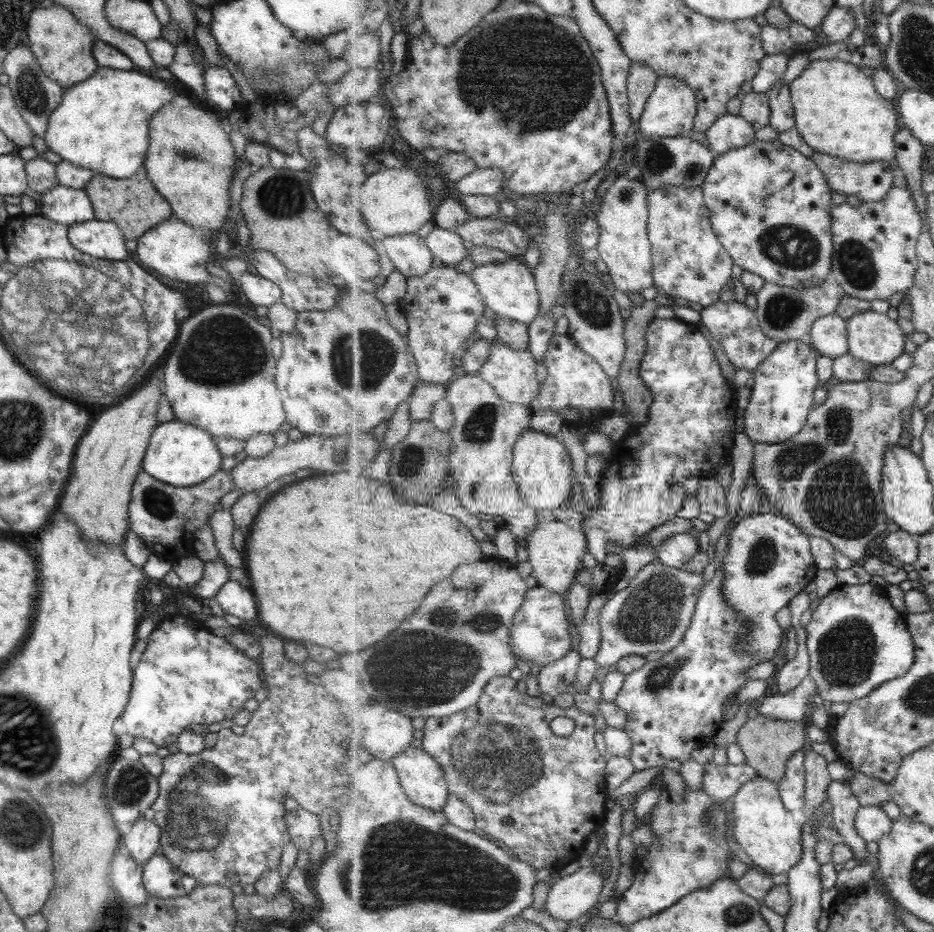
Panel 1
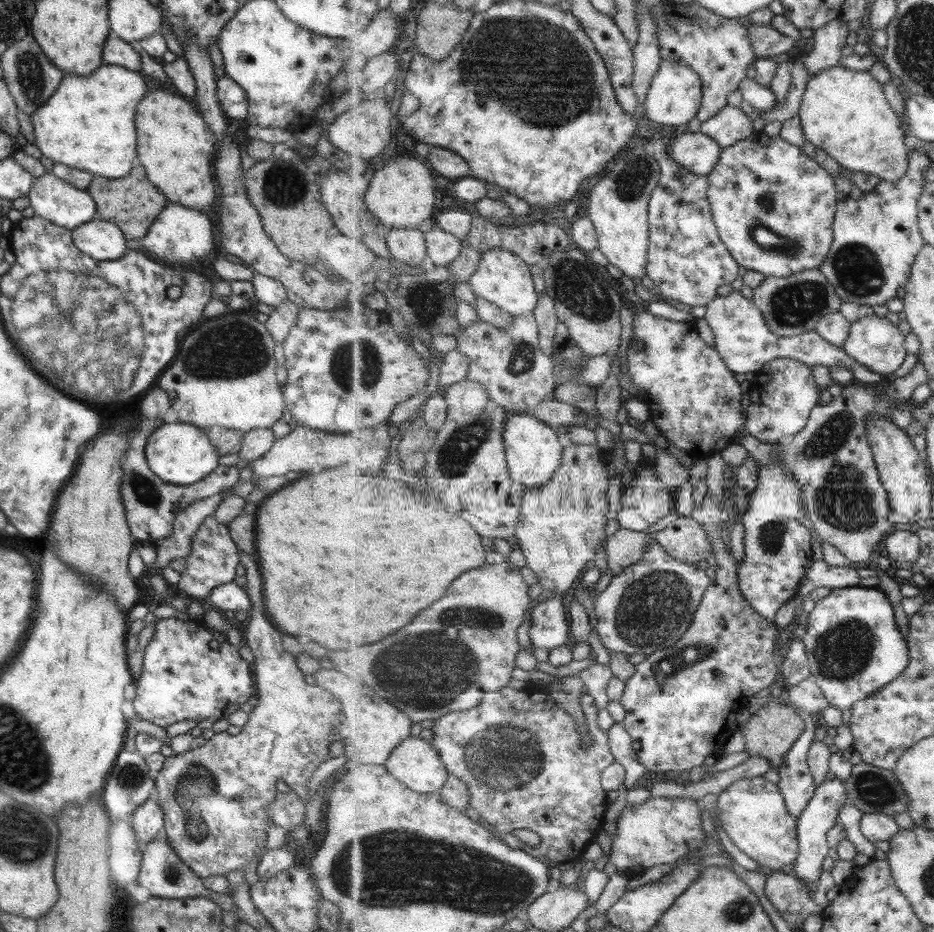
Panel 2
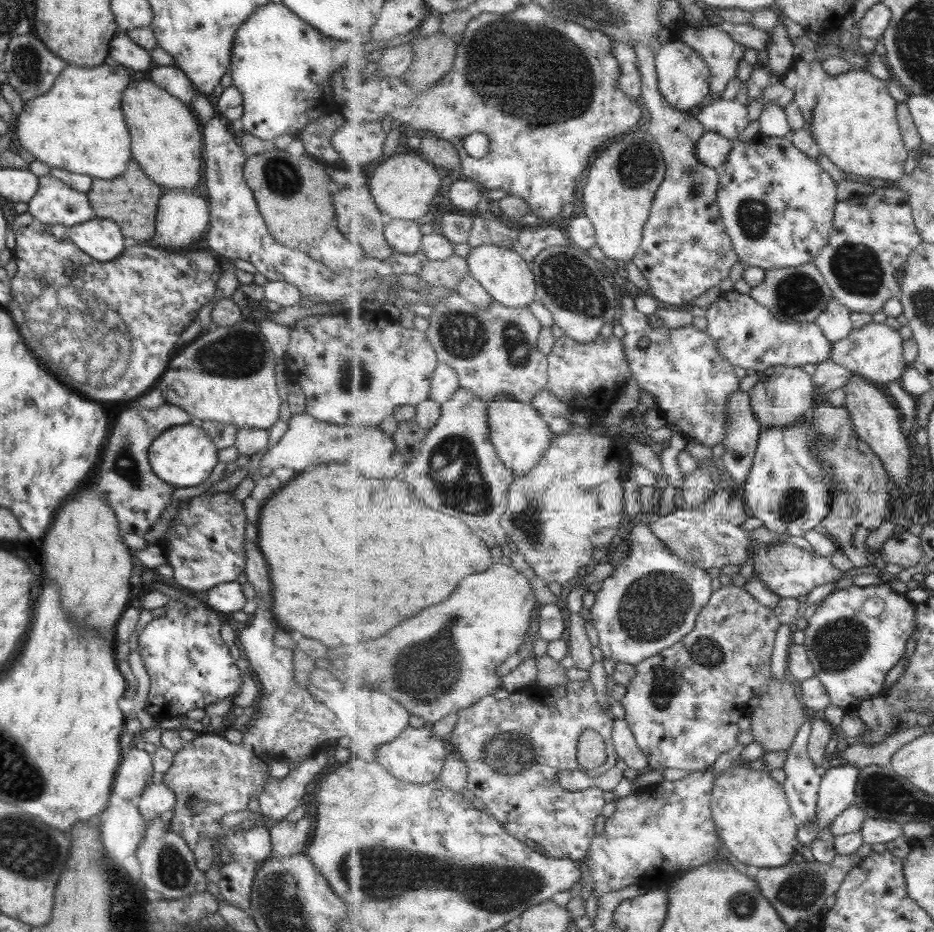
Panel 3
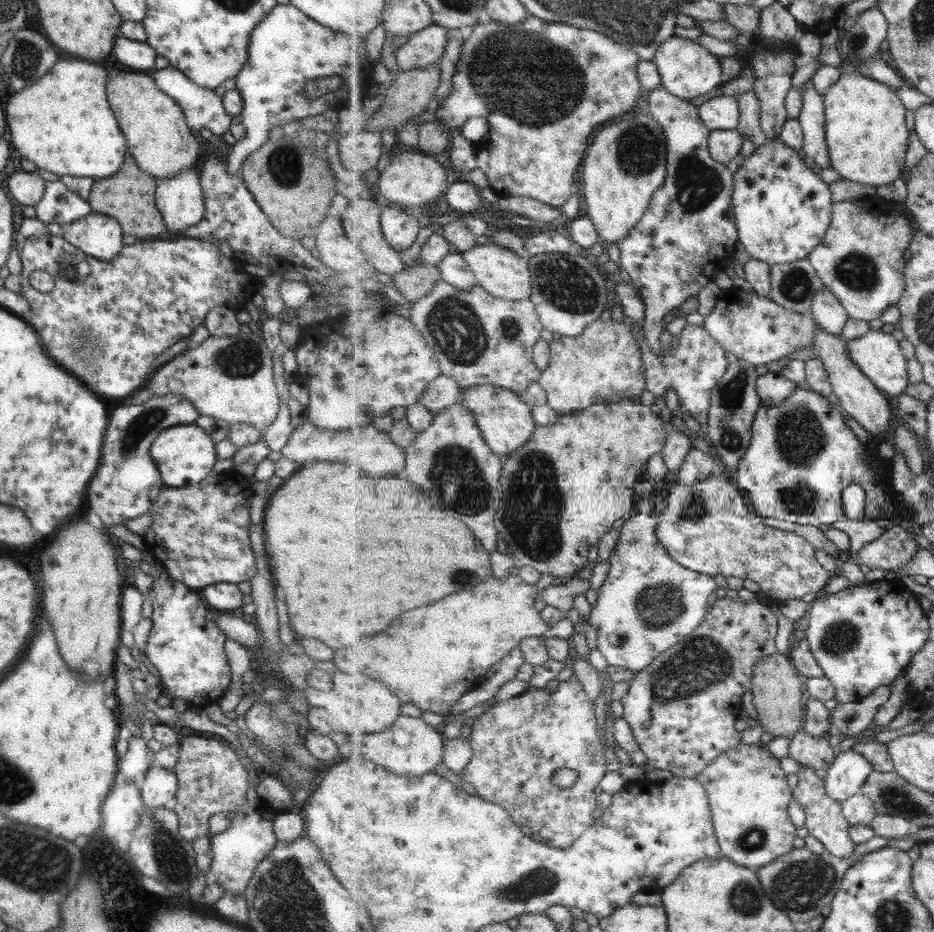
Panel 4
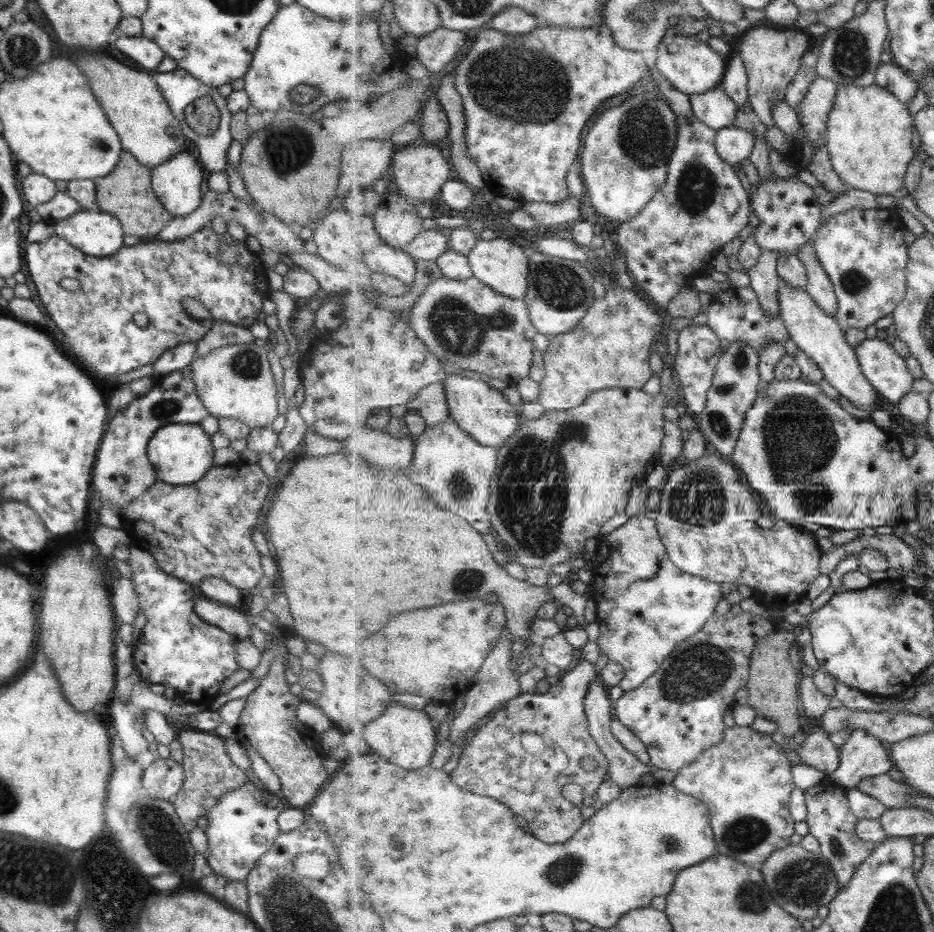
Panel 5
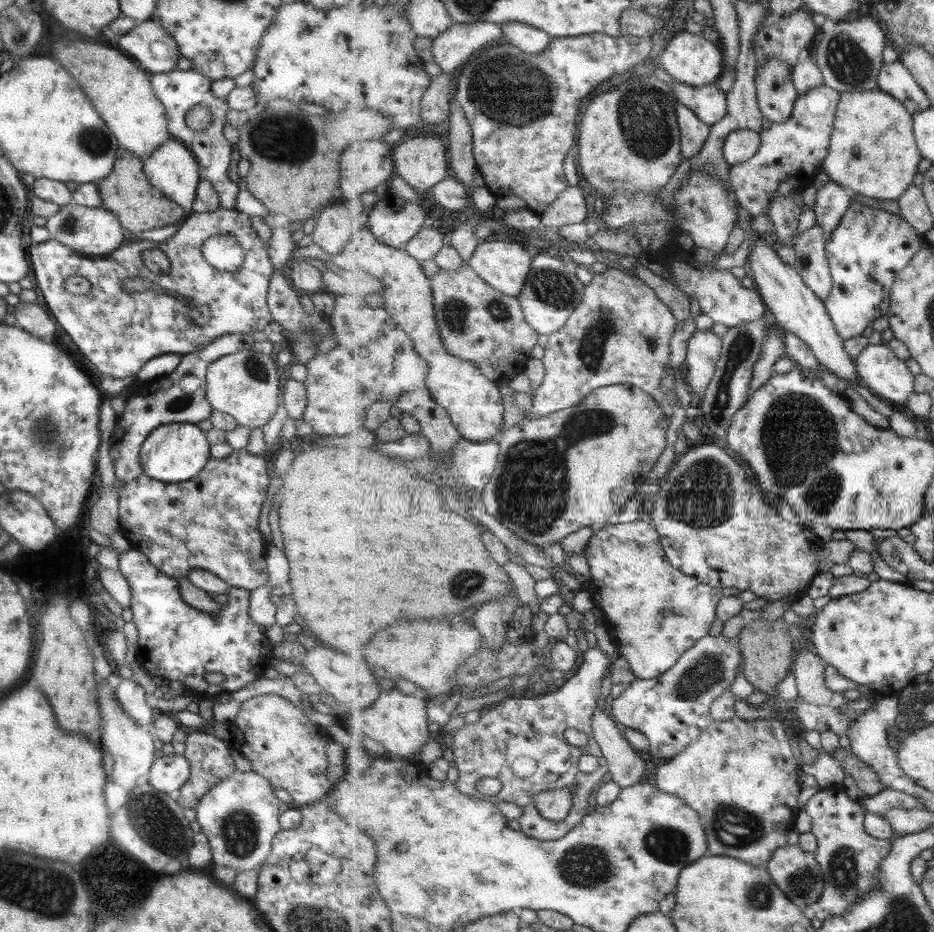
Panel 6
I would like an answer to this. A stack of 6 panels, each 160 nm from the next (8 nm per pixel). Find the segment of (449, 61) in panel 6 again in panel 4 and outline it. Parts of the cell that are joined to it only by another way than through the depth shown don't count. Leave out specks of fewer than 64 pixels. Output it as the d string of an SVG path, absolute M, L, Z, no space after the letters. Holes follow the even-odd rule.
M436 23L416 32L398 50L393 63L404 71L439 63L449 46L449 31Z

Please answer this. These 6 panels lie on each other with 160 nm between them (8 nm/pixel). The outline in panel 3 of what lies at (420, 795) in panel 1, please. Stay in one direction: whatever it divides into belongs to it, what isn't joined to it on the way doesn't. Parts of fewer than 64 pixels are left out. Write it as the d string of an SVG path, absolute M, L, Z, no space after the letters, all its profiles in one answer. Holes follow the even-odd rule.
M430 725L422 728L408 726L396 740L382 744L376 753L378 761L395 778L413 784L429 784L440 778L447 758L451 753L451 748L448 739L433 733Z

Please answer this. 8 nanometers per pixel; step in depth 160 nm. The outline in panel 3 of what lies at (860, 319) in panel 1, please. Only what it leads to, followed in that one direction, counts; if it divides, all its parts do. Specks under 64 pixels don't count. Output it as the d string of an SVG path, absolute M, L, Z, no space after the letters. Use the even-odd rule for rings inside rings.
M870 322L853 332L843 340L832 343L832 361L851 369L854 373L867 378L877 386L885 387L889 382L900 383L905 372L906 358L904 357L904 340L895 328L884 322Z

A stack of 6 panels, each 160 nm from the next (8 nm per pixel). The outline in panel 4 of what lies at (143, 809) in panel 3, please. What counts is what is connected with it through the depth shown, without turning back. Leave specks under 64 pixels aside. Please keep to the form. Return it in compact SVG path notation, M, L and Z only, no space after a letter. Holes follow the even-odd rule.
M152 763L138 785L138 791L146 806L161 808L174 797L176 786L177 779L172 770Z

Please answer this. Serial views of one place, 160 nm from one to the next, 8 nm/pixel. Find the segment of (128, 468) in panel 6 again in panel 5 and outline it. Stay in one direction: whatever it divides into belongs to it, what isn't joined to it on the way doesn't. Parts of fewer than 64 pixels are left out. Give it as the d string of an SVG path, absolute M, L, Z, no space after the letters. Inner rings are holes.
M220 320L212 322L207 332L195 342L194 356L200 357L210 350L229 343L251 343L255 338L248 329ZM188 367L157 377L155 386L119 410L107 424L95 456L90 478L91 503L110 504L121 509L145 494L156 481L155 469L146 456L146 447L153 433L169 424L198 425L208 416L195 395Z

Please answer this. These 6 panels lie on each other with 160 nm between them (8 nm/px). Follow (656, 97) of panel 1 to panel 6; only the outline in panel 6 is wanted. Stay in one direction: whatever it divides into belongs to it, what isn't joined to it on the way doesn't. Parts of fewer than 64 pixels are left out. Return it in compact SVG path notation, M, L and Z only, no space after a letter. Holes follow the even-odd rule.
M681 30L668 42L658 62L674 80L689 86L715 85L725 71L725 59L722 50L703 34L692 34Z

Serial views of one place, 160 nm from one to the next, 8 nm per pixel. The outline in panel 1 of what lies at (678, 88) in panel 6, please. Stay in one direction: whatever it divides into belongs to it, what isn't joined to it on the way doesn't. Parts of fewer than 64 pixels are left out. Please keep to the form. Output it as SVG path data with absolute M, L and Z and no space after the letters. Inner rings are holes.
M727 113L719 117L705 134L709 146L718 155L751 144L756 140L756 127L740 114Z

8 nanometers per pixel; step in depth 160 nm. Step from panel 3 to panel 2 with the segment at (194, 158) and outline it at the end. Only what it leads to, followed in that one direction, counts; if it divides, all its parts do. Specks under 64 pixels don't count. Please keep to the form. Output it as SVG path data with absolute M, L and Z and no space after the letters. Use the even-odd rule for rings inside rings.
M148 89L136 106L135 130L137 134L137 158L145 168L147 180L168 200L168 204L179 204L185 208L206 212L213 206L215 178L213 161L216 156L216 140L201 113L192 101L166 93L160 89Z

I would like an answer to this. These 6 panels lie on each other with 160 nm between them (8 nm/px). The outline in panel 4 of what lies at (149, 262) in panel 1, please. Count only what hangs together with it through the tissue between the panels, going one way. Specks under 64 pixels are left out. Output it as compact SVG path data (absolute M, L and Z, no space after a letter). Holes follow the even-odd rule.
M193 166L171 178L159 180L154 203L167 232L182 232L204 218L204 202Z

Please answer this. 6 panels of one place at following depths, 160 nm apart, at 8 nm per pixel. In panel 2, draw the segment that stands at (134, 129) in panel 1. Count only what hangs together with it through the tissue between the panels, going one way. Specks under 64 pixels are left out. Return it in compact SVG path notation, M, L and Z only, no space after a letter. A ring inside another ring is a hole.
M99 65L89 76L75 76L75 74L64 74L61 79L61 84L55 90L55 94L47 100L47 102L38 108L33 114L31 114L30 121L34 130L34 145L40 150L43 156L50 158L54 163L64 164L69 168L90 172L91 174L110 179L120 179L129 174L129 170L133 168L133 162L135 162L135 142L137 142L135 124L135 110L137 104L141 102L141 99L145 96L146 90L148 90L143 78L135 71L125 70L125 67L115 65Z

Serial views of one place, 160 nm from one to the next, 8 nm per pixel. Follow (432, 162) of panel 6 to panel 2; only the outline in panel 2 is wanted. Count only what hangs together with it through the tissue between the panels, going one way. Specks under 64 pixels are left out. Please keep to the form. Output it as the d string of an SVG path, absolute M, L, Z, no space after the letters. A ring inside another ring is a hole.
M401 158L397 162L389 160L391 164L383 170L371 169L373 182L370 182L369 194L365 197L368 209L380 219L383 226L393 228L419 228L423 220L434 219L435 212L435 180L431 176L431 169L423 164L423 160L415 158Z

